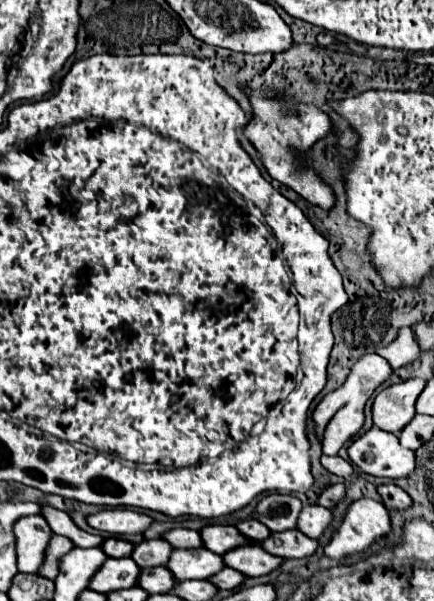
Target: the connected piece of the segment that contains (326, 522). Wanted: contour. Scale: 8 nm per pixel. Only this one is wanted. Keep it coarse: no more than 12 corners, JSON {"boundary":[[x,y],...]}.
{"boundary":[[321,505],[303,507],[297,529],[319,539],[333,511]]}

